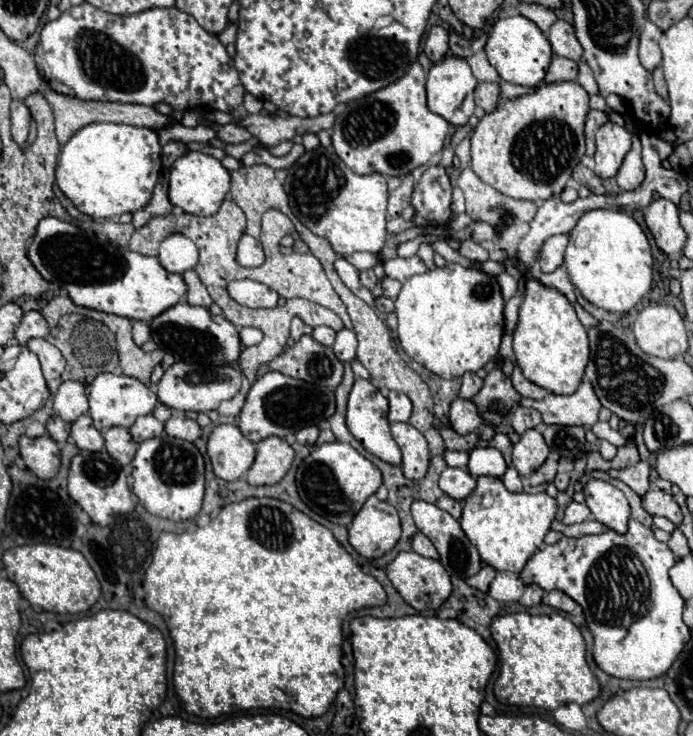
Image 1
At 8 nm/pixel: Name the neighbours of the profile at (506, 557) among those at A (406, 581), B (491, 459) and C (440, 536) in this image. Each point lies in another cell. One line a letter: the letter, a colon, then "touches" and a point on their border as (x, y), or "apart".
A: apart
B: touches (490, 476)
C: touches (469, 540)

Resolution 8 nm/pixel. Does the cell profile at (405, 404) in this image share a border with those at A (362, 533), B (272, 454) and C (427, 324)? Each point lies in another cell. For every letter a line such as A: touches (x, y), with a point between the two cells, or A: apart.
A: apart
B: apart
C: apart

